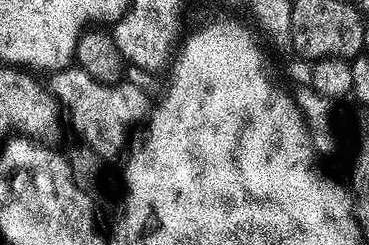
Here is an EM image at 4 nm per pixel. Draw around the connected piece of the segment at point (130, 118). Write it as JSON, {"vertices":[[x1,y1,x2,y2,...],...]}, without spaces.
{"vertices":[[77,65,51,72,50,79,50,94,62,108,67,126,69,123,76,130,76,139,82,141,104,161,114,158,120,150,125,150,124,138,128,135,128,127,134,126,136,122,139,124,150,110,149,92,125,81,103,83]]}

